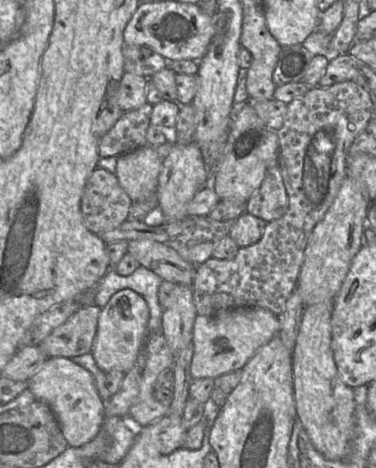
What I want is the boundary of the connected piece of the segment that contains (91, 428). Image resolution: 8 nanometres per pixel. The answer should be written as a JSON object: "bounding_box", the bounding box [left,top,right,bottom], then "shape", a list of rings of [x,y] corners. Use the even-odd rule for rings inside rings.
{"bounding_box":[28,357,105,447],"shape":[[[49,357],[28,381],[35,399],[47,403],[54,412],[69,446],[78,447],[91,441],[102,428],[105,418],[104,400],[93,375],[66,357]]]}

